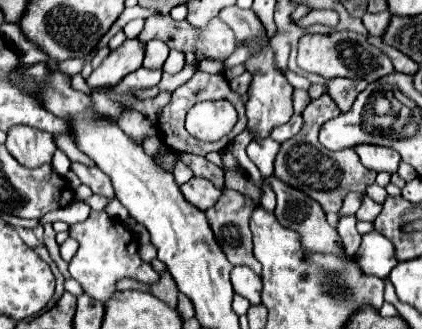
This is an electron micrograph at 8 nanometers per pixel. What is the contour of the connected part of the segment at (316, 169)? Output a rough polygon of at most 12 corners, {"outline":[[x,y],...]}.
{"outline":[[323,94],[283,142],[275,176],[339,212],[349,192],[373,184],[353,148],[329,152],[321,124],[341,110]]}

